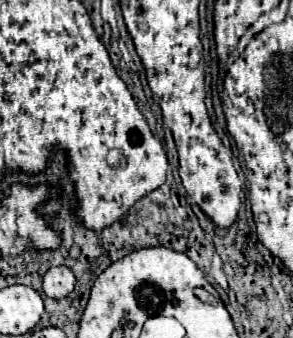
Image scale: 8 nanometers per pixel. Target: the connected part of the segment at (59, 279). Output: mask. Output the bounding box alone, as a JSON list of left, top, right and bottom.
[42,266,76,298]

